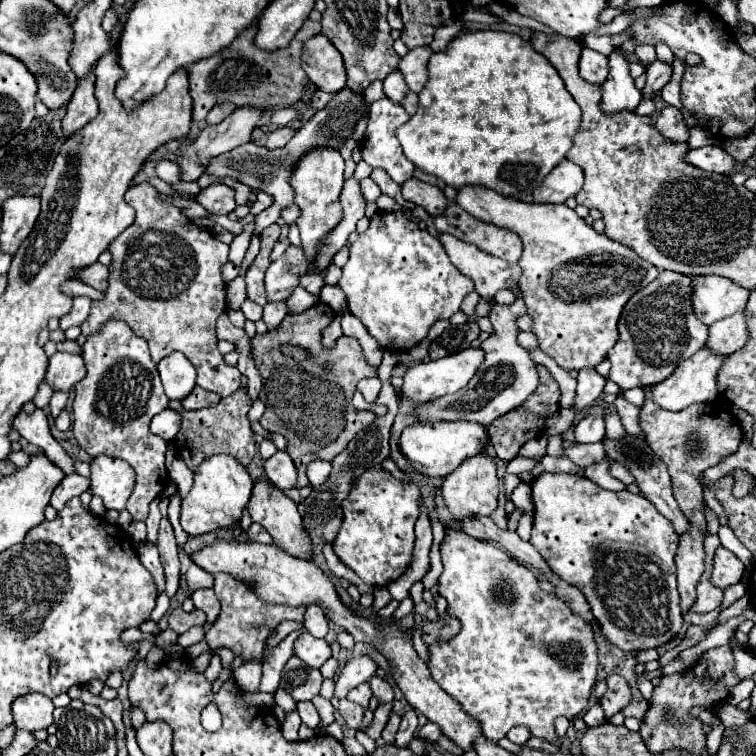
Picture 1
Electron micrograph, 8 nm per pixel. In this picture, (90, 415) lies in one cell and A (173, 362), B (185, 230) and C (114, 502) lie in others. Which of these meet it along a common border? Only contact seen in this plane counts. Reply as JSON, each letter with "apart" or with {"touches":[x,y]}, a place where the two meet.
{"A":{"touches":[162,383]},"B":{"touches":[131,331]},"C":{"touches":[129,465]}}

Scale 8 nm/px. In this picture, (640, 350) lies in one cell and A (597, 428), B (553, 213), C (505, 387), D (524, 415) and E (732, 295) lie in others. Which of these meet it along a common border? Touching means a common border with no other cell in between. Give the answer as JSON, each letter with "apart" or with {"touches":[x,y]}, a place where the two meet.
{"A":"apart","B":{"touches":[623,308]},"C":"apart","D":"apart","E":{"touches":[693,308]}}

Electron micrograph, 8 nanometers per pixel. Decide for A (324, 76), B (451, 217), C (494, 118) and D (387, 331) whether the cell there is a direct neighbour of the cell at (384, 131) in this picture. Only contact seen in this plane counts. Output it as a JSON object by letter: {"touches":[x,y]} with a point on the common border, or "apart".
{"A":"apart","B":"apart","C":{"touches":[401,144]},"D":"apart"}

